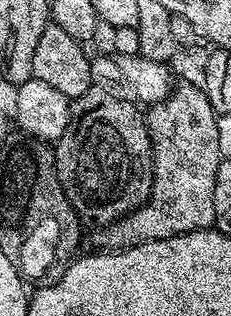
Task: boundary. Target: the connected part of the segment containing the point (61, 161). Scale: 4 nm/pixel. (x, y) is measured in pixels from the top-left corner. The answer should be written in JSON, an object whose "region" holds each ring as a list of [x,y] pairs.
{"region":[[[98,87],[89,89],[82,97],[76,98],[76,100],[72,102],[69,111],[67,131],[63,131],[63,135],[55,143],[53,158],[55,159],[55,167],[59,175],[59,183],[67,195],[71,207],[75,207],[75,211],[82,222],[89,224],[90,221],[91,224],[97,225],[96,227],[110,225],[112,221],[118,221],[120,217],[127,216],[127,214],[133,212],[133,210],[140,207],[140,205],[145,204],[145,200],[153,194],[153,144],[149,138],[149,122],[146,114],[144,112],[140,113],[139,109],[136,104],[117,98],[115,95],[109,94],[107,91]]]}

